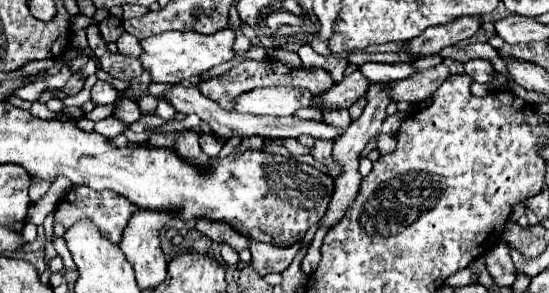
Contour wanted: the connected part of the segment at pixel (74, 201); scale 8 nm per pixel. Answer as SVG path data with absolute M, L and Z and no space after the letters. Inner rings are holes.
M73 187L73 189L65 195L65 199L59 203L59 207L57 207L57 211L55 211L53 223L59 223L59 225L63 225L65 229L69 229L69 227L73 227L77 221L81 221L81 219L91 219L91 221L97 225L97 229L101 231L101 235L103 235L105 239L109 239L111 243L117 245L117 243L121 241L121 235L123 235L123 231L125 231L129 219L133 217L135 209L137 209L137 207L135 207L131 201L127 201L127 199L121 197L121 195L117 195L115 191L93 191L93 189L89 189L89 187Z

